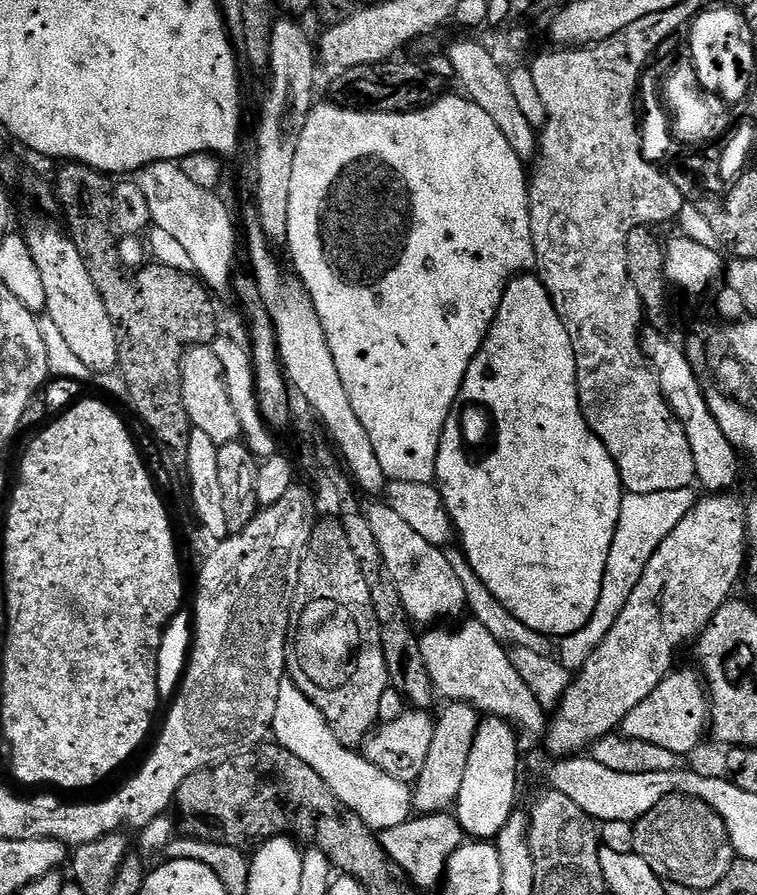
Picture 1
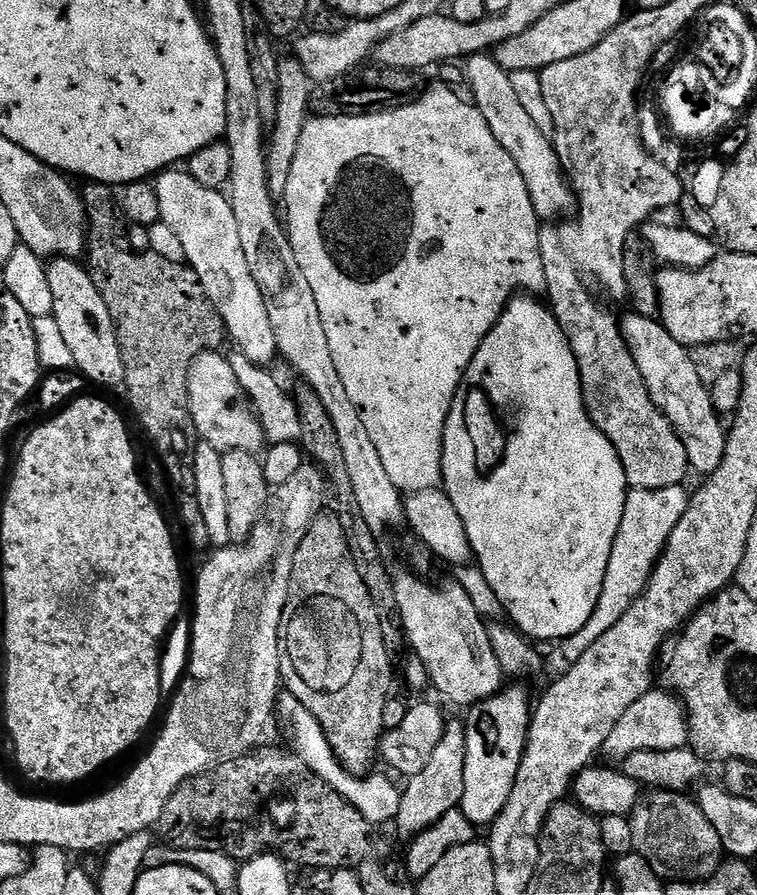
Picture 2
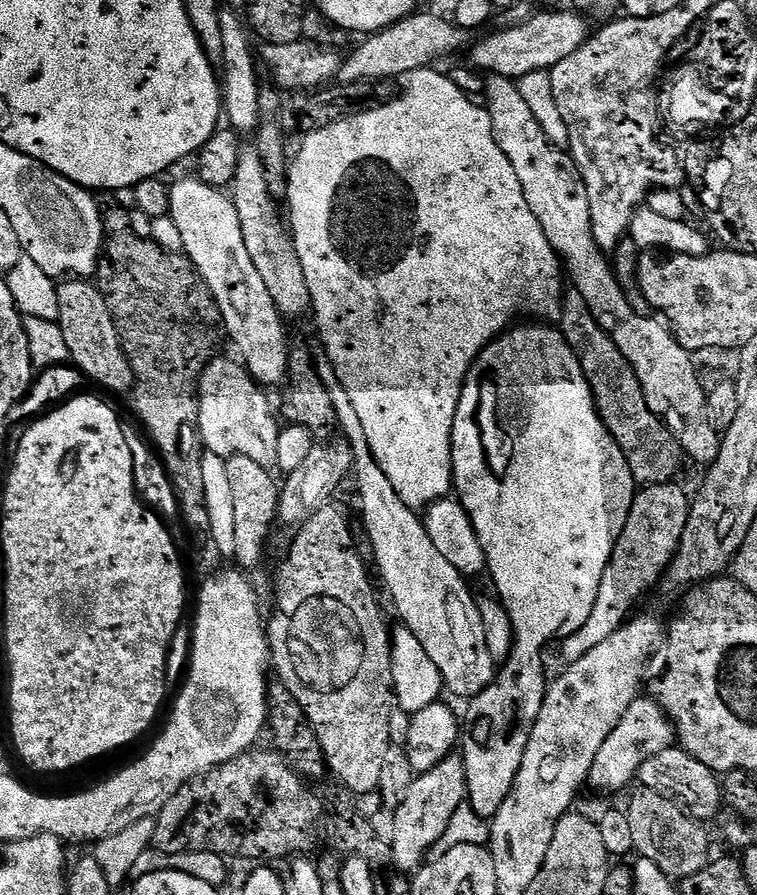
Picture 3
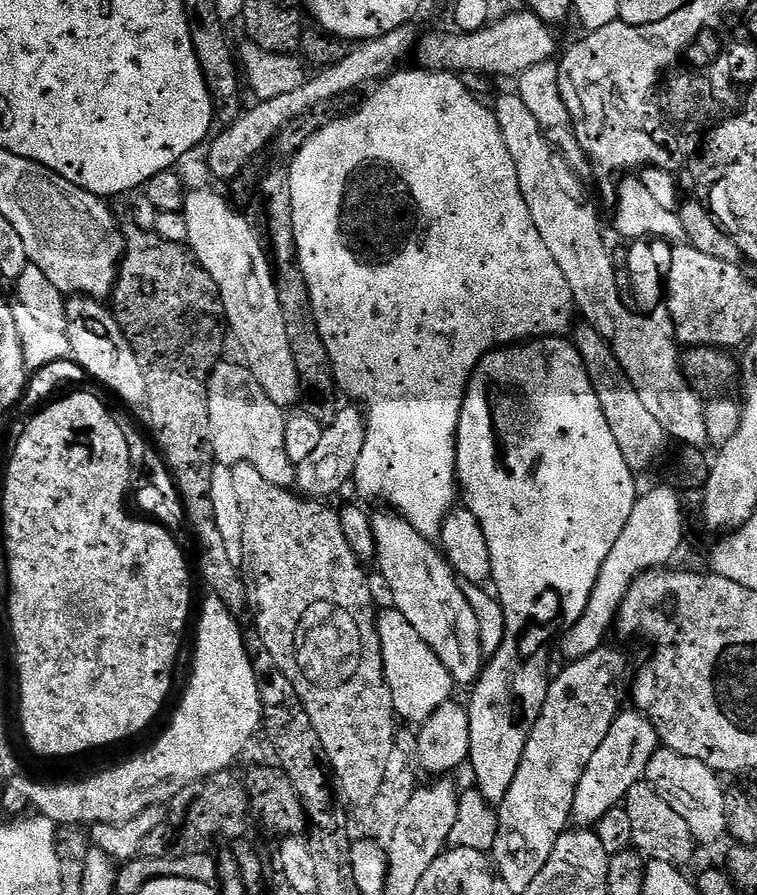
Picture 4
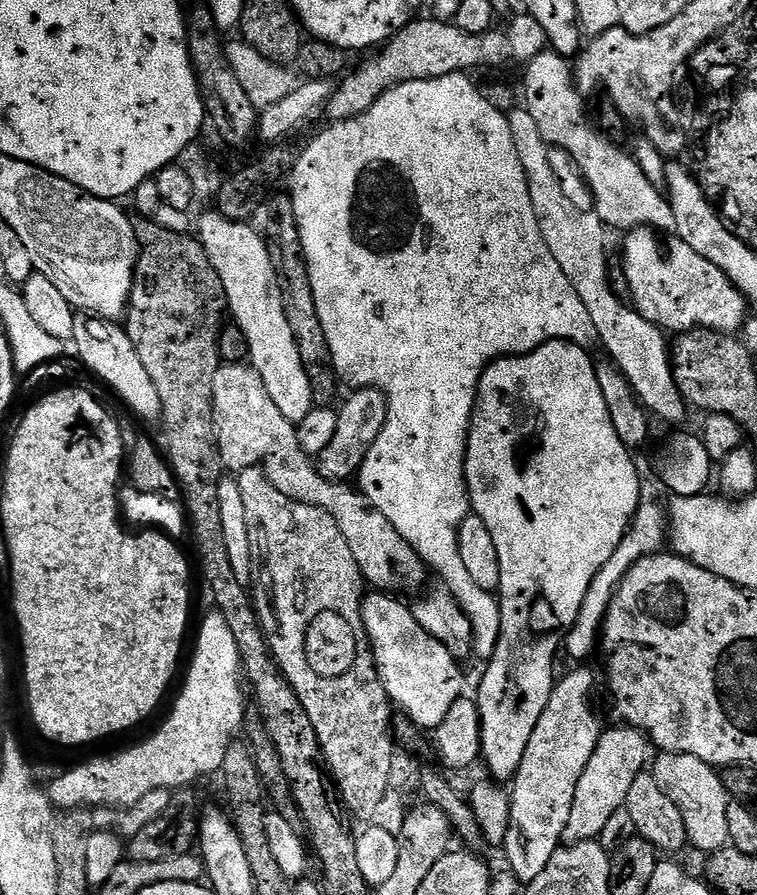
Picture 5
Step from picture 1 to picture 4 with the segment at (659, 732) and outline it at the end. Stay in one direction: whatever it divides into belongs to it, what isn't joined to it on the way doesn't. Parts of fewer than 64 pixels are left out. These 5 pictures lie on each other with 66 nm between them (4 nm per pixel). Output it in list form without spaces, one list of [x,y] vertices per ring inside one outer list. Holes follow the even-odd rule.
[[[621,711],[610,726],[606,738],[602,738],[602,746],[594,750],[594,758],[590,758],[578,782],[578,790],[574,794],[572,820],[580,826],[596,826],[606,812],[617,808],[628,796],[628,784],[624,782],[633,779],[628,764],[636,768],[637,773],[643,774],[650,758],[656,753],[657,748],[661,747],[661,744],[661,733],[656,731],[656,726],[650,723],[643,712]],[[620,780],[624,780],[622,784]]]

